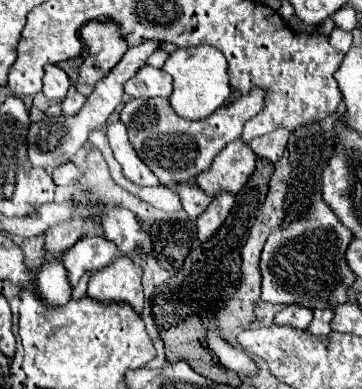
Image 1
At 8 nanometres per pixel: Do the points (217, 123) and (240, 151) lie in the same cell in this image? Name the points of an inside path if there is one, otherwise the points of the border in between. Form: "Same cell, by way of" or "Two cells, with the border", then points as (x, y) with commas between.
Two cells, with the border (193, 182), (196, 176), (210, 169), (214, 158), (226, 147), (226, 144), (229, 144), (232, 140), (239, 139)

